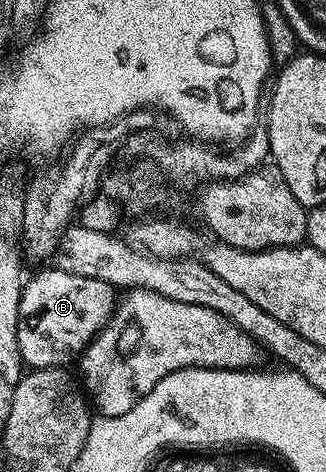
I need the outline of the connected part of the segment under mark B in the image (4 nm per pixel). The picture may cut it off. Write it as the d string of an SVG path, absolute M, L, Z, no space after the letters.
M56 267L45 269L33 278L24 282L19 303L19 319L17 320L17 342L22 362L29 369L51 369L65 367L69 360L80 358L90 341L96 337L100 329L113 318L113 310L119 300L114 286L103 279L93 279L87 275L75 275Z

